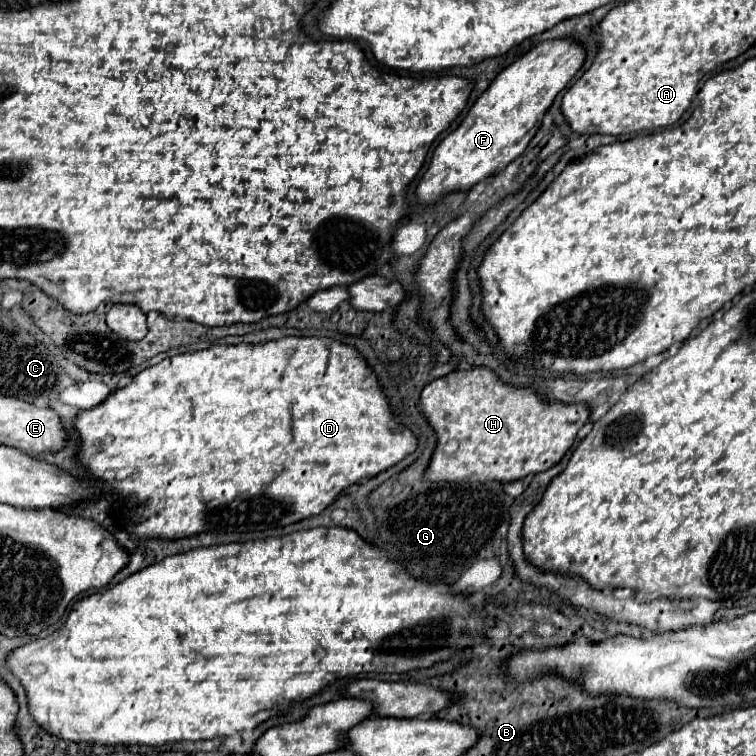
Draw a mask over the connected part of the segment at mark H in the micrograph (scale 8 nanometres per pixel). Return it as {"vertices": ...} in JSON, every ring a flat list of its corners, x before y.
{"vertices":[[485,366,455,370,443,378,433,380,421,392,421,408,439,438,437,450,425,472,425,478,435,482,513,482,529,474,545,472,561,462,565,452,573,446,577,432,591,416,587,404,547,402,541,398,537,388,515,388]]}

